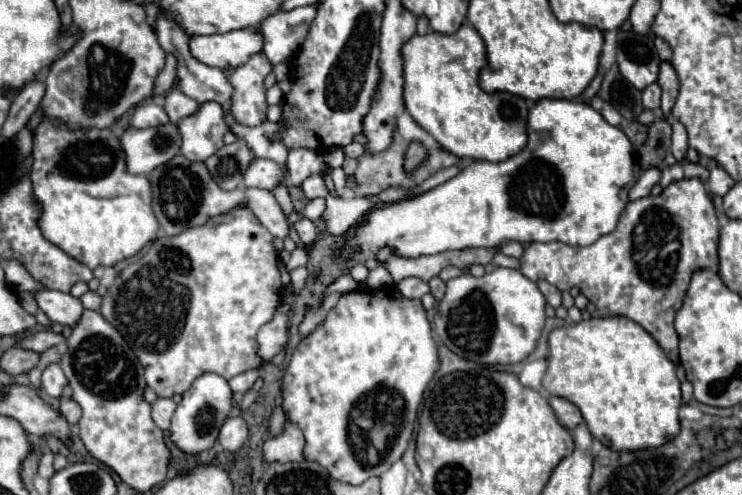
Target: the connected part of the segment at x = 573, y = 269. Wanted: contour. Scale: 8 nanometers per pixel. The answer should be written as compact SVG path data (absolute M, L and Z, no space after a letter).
M698 178L672 182L660 196L646 196L628 202L614 232L598 238L590 246L572 248L562 242L532 242L524 248L520 258L520 272L530 280L546 280L558 290L580 288L580 292L596 306L600 316L626 316L638 322L666 352L666 356L678 364L678 334L674 328L676 312L684 302L690 278L698 270L718 272L718 236L720 226L714 212L712 198Z

